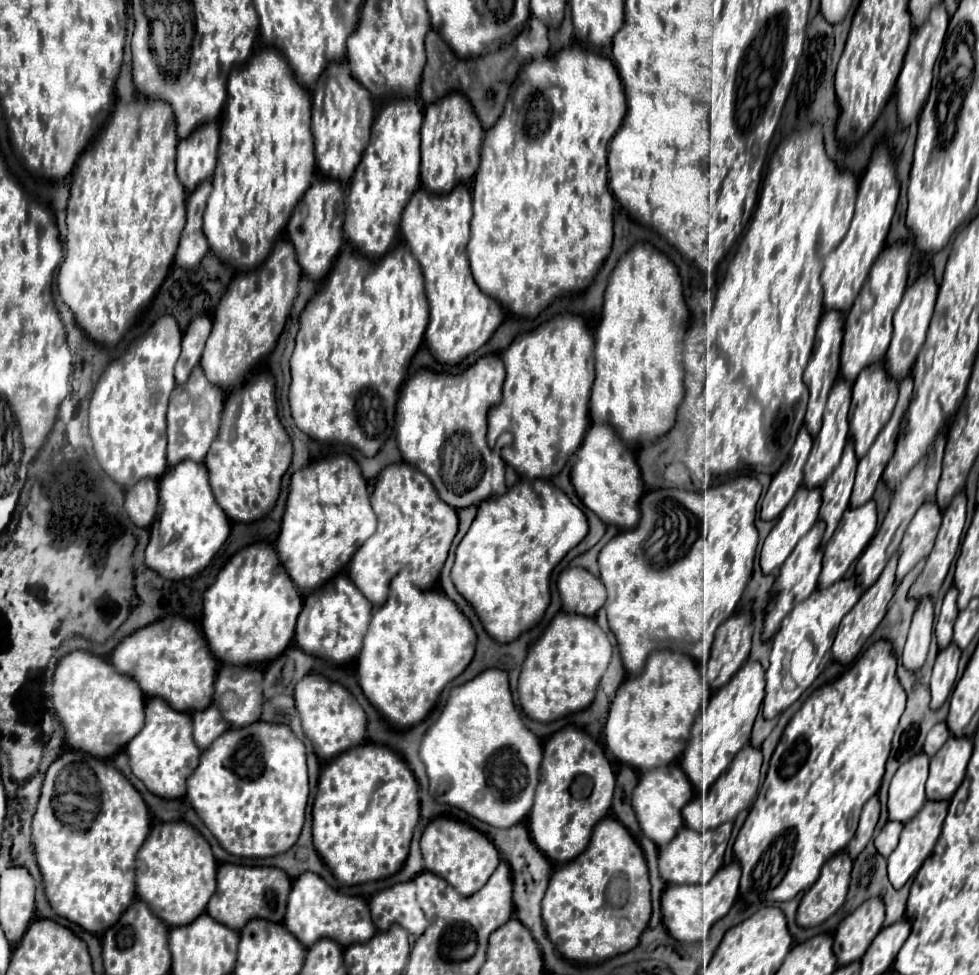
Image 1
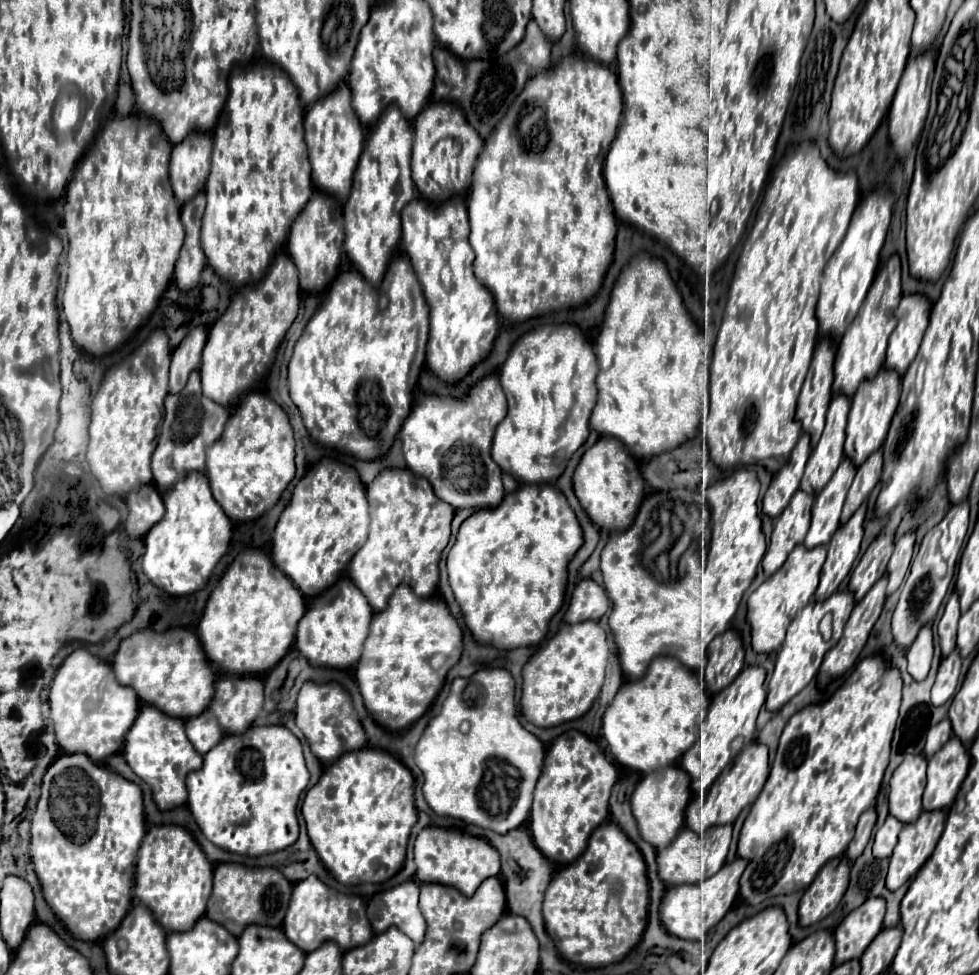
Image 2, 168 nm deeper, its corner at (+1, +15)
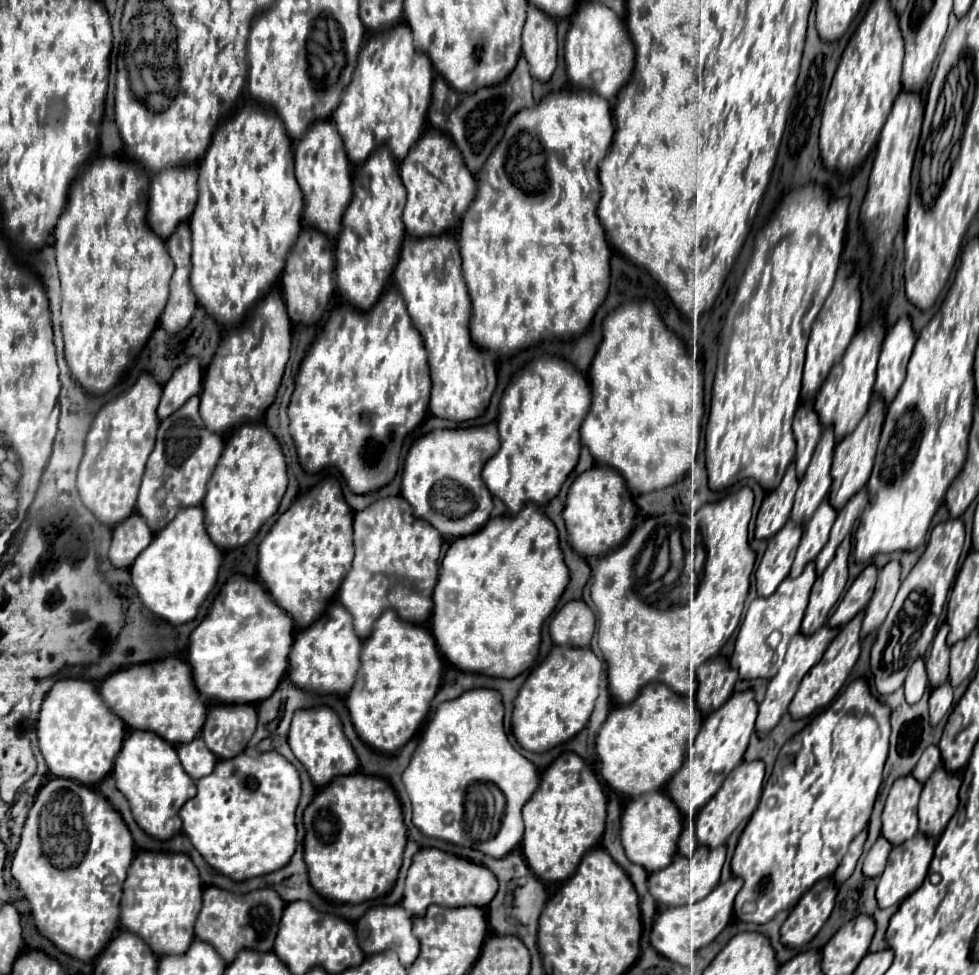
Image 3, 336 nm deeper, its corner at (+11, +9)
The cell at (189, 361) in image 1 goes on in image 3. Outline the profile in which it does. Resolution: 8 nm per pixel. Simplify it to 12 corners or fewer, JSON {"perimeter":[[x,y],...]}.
{"perimeter":[[198,357],[178,367],[162,387],[158,417],[168,417],[184,399],[198,395]]}

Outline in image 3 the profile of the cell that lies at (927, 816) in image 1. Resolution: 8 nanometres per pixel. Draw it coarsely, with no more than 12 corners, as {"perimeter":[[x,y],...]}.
{"perimeter":[[924,833],[892,847],[878,881],[880,907],[920,887],[936,839]]}

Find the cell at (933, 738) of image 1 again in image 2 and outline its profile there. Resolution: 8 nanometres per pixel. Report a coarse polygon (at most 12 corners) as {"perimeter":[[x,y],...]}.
{"perimeter":[[948,719],[930,727],[924,755],[930,759],[952,737]]}

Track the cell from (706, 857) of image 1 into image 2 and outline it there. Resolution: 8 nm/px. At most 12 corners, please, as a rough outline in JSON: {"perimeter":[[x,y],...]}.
{"perimeter":[[732,825],[684,827],[658,851],[666,887],[694,885],[726,863]]}

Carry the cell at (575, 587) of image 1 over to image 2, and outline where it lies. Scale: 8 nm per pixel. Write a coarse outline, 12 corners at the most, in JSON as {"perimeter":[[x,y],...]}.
{"perimeter":[[584,579],[572,593],[564,621],[600,621],[610,599]]}

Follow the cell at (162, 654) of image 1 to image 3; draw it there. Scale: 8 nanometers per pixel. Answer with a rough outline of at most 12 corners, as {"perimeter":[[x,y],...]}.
{"perimeter":[[178,657],[126,665],[100,695],[128,727],[194,739],[206,703]]}

